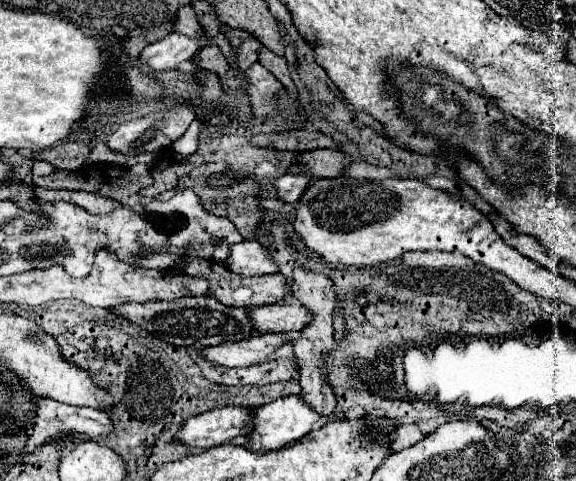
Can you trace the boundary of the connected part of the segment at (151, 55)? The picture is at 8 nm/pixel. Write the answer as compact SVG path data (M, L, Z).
M200 31L198 39L186 37L182 33L170 33L162 41L148 45L142 51L140 61L154 67L156 71L176 69L182 61L190 61L204 47L204 39L206 39L204 31Z

